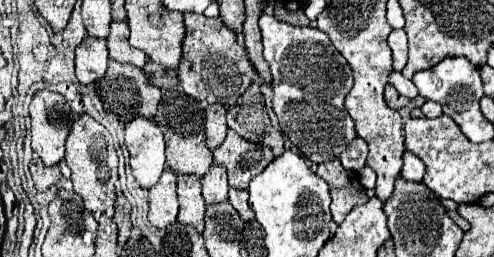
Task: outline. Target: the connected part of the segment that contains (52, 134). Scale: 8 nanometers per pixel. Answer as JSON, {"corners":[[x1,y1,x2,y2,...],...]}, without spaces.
{"corners":[[44,89,32,97,28,113,30,113,30,121,32,121,32,127,30,127,32,149,44,161,44,165,60,163,64,159,64,141,66,141,70,127,72,127,72,111,70,111,68,101,60,93]]}

